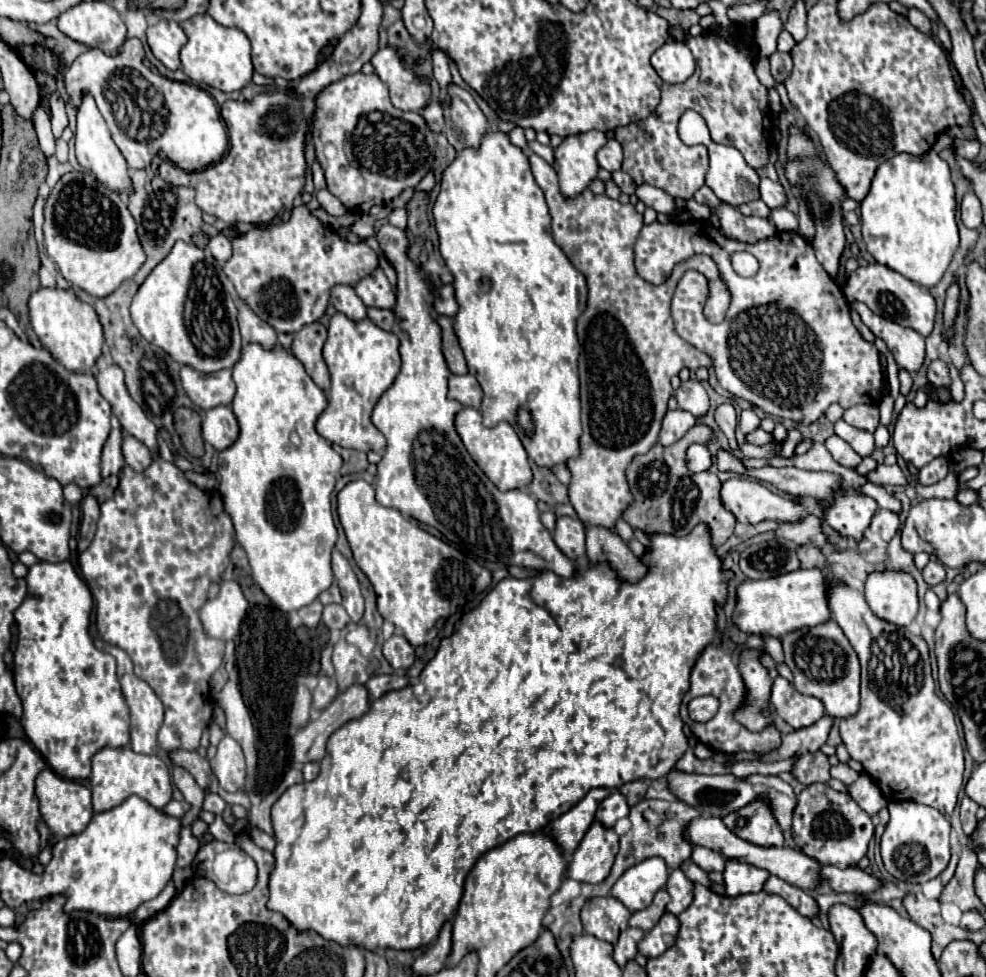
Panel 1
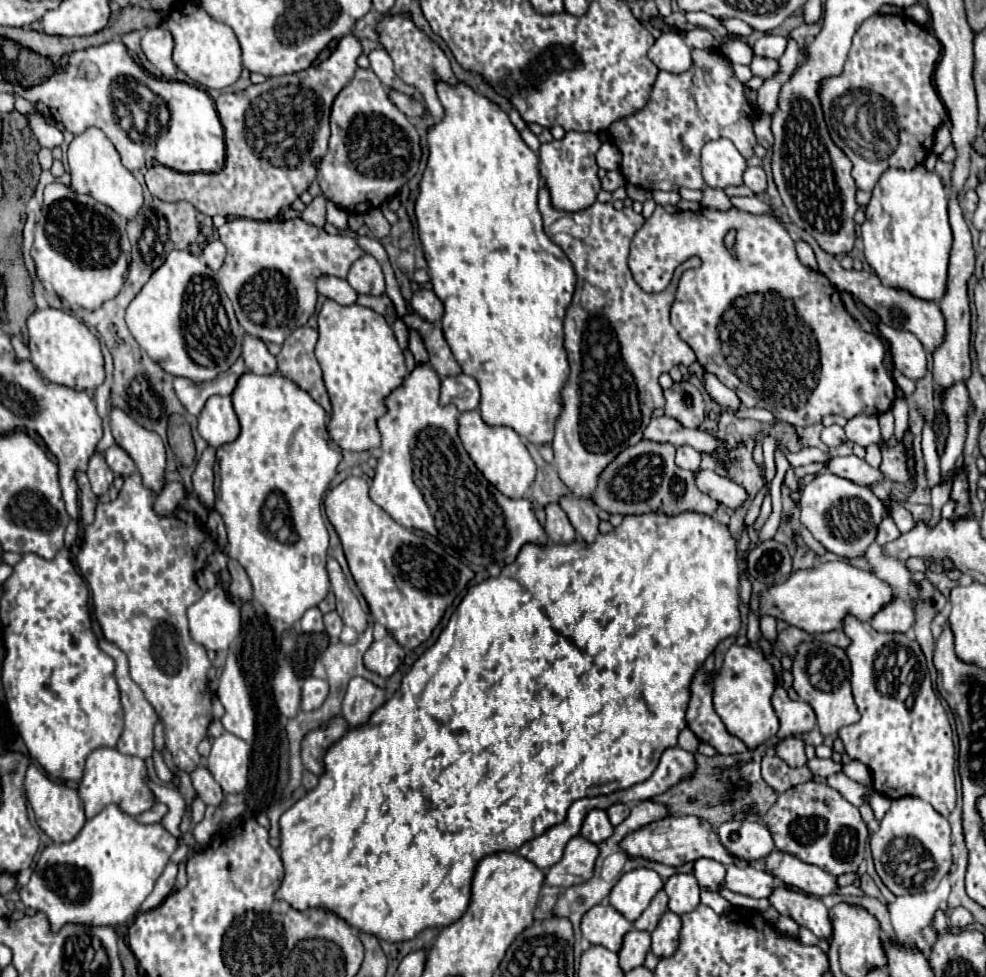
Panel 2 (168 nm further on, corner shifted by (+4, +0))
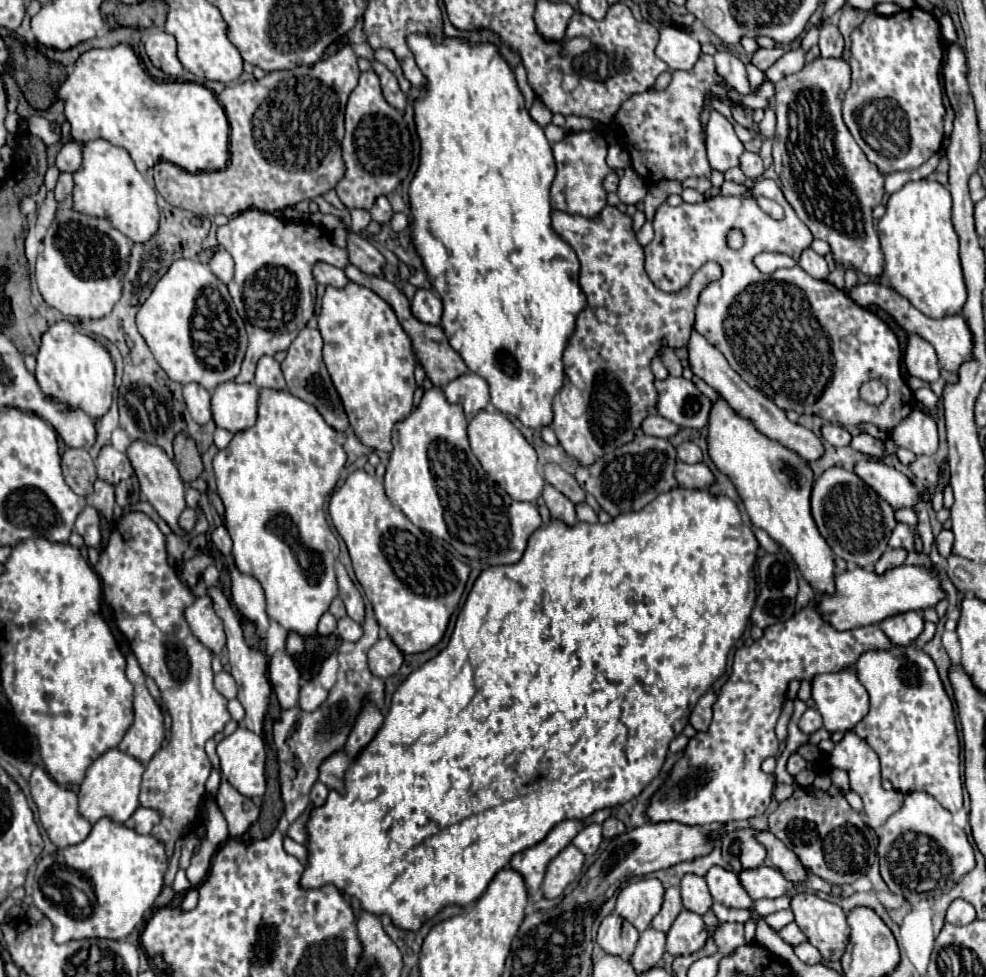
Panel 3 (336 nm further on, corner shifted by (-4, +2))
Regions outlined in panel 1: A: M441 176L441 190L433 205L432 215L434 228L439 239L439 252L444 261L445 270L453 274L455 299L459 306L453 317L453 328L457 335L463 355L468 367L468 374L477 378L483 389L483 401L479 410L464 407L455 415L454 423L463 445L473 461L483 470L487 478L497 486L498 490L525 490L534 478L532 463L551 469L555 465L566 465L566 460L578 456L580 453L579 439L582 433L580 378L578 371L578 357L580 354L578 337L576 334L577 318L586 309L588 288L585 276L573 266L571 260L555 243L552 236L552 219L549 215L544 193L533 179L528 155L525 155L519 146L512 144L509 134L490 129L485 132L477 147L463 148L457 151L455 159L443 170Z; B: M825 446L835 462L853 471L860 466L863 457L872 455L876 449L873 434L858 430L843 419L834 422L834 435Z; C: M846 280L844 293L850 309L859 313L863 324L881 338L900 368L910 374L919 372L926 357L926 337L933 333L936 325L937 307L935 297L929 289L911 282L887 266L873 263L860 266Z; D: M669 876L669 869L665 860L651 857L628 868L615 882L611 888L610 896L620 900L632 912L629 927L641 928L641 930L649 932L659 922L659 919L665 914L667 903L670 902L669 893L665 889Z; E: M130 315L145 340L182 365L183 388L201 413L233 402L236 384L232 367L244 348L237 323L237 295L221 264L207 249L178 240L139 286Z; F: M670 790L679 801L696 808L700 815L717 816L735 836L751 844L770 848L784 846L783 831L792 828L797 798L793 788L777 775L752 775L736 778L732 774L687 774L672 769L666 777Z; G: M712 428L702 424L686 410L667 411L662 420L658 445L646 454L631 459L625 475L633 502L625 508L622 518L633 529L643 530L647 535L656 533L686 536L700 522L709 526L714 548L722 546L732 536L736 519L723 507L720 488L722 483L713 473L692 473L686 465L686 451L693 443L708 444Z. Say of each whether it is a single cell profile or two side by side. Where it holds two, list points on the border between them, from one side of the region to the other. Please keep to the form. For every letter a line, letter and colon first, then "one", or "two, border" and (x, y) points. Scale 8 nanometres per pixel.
A: two, border (479, 410), (481, 421), (487, 426), (506, 421), (516, 433), (532, 462)
B: two, border (834, 435), (840, 437), (862, 457)
C: two, border (850, 303), (853, 300), (860, 300), (874, 313), (905, 327), (911, 327), (925, 337)
D: two, border (664, 889), (662, 888), (646, 907), (632, 913)
E: two, border (182, 365), (189, 365), (197, 371), (204, 373), (223, 368), (231, 369)
F: two, border (721, 818), (746, 803), (757, 799), (765, 800), (775, 817), (778, 827), (782, 831)
G: two, border (698, 422), (685, 435), (673, 443), (658, 445)

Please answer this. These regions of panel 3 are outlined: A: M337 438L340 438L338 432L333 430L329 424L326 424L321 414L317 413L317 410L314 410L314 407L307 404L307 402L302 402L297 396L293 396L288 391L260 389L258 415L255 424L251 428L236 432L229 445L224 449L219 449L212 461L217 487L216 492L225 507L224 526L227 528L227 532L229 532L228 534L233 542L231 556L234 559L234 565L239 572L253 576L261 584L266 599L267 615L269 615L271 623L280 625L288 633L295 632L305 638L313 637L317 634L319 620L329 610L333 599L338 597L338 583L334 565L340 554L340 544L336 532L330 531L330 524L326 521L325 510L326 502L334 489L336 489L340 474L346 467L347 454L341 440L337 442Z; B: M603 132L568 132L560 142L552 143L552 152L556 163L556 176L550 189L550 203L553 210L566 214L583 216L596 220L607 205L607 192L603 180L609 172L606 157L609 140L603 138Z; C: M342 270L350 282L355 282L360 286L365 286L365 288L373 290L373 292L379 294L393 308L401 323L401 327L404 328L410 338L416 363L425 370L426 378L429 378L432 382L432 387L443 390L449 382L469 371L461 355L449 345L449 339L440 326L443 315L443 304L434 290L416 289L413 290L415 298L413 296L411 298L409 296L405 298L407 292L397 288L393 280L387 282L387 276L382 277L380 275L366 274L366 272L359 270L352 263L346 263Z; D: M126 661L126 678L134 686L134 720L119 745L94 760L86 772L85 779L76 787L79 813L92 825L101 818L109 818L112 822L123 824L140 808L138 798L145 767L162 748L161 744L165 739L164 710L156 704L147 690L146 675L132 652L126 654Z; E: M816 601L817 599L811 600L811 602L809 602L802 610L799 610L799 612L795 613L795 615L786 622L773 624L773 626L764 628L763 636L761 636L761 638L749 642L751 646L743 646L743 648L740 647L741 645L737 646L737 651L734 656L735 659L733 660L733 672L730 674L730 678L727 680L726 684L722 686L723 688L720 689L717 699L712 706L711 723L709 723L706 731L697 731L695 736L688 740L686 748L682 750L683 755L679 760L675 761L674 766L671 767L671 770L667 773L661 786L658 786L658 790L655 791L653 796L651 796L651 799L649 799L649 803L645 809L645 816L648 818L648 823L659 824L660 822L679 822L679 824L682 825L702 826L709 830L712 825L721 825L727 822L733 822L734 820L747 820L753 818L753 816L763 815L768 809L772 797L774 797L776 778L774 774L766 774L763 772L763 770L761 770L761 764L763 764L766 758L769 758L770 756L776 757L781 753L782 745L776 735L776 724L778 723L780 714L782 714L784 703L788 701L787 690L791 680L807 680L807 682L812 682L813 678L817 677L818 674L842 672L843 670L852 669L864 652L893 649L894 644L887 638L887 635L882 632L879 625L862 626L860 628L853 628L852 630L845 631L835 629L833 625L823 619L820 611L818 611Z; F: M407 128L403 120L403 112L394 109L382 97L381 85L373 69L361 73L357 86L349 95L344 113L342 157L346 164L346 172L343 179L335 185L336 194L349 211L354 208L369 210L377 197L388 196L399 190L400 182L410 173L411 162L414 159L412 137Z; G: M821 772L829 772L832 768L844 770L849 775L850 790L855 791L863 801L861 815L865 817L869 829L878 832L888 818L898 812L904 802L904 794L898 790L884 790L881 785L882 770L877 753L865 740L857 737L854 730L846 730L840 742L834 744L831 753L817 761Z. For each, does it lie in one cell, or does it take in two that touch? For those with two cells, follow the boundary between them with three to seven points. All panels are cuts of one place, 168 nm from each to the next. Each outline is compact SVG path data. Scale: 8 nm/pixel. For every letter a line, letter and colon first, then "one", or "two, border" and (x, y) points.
A: one
B: one
C: two, border (410, 298), (410, 312), (418, 320), (439, 325)
D: two, border (115, 747), (132, 755), (145, 765)
E: one
F: one
G: one

